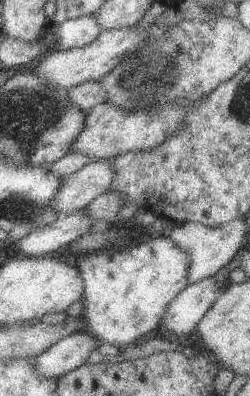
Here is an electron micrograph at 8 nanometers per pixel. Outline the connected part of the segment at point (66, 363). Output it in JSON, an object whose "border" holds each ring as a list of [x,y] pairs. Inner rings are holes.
{"border":[[[86,330],[64,337],[35,358],[37,371],[40,376],[59,379],[87,362],[87,357],[101,343],[99,338]]]}

